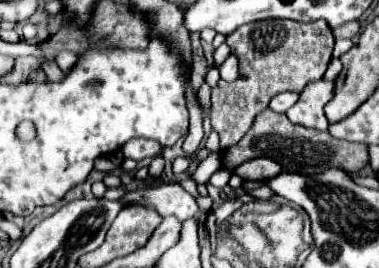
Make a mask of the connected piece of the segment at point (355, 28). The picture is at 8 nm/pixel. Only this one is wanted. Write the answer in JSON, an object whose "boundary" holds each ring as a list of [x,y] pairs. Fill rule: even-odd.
{"boundary":[[[348,22],[344,26],[338,26],[334,30],[334,38],[354,38],[360,32],[360,24],[358,22]]]}

